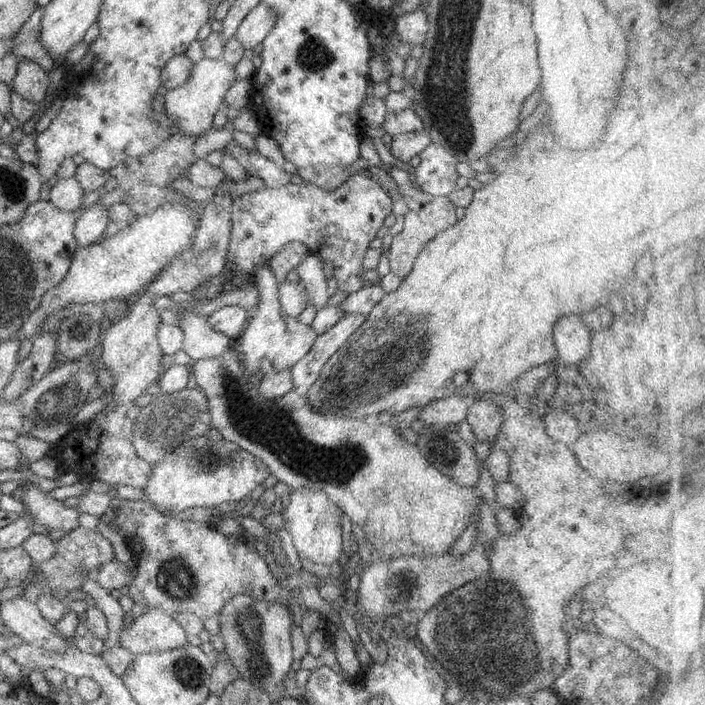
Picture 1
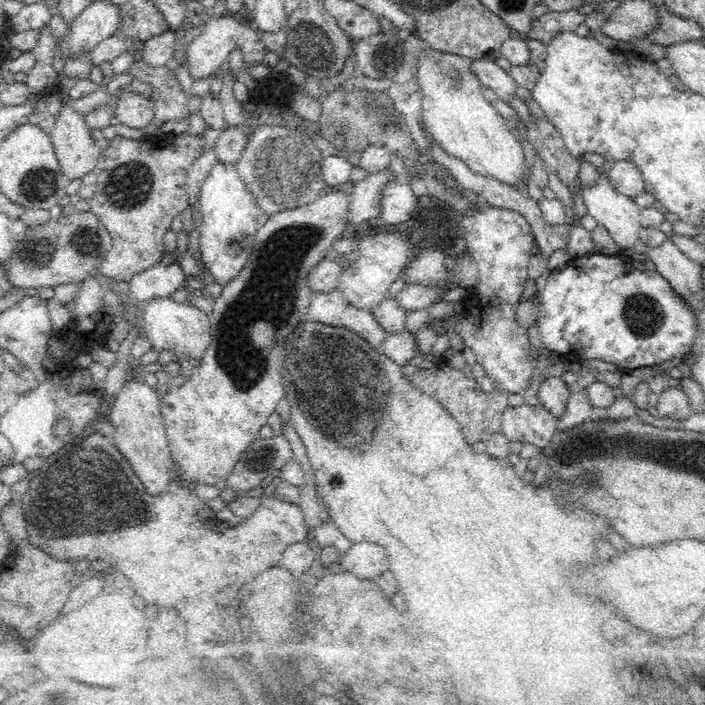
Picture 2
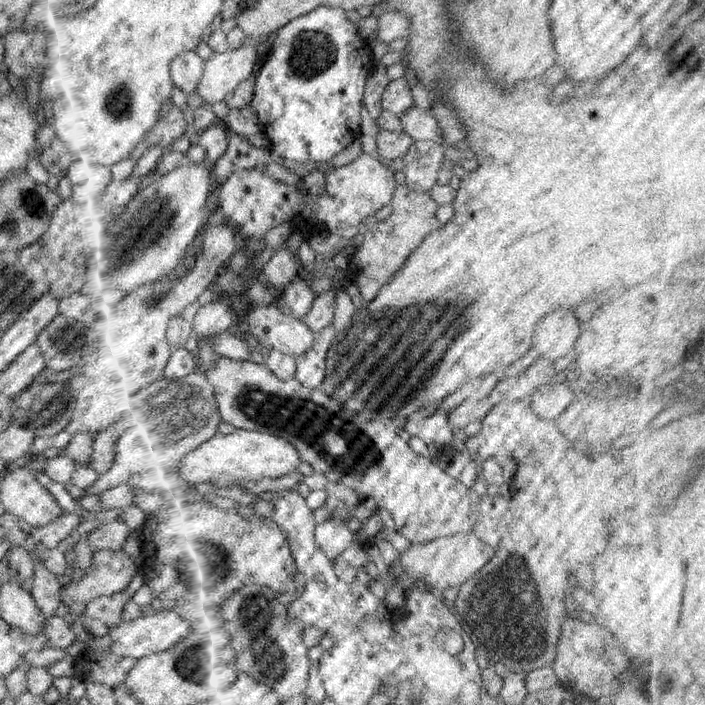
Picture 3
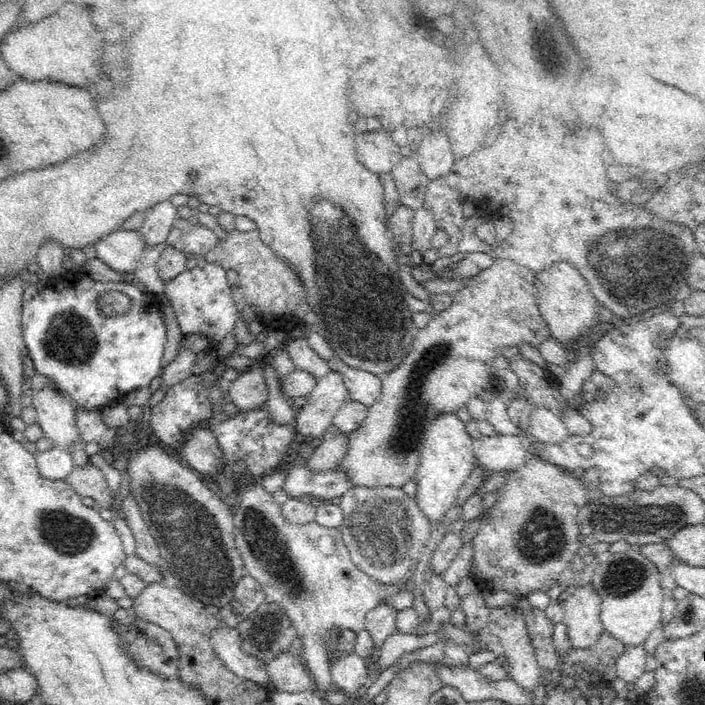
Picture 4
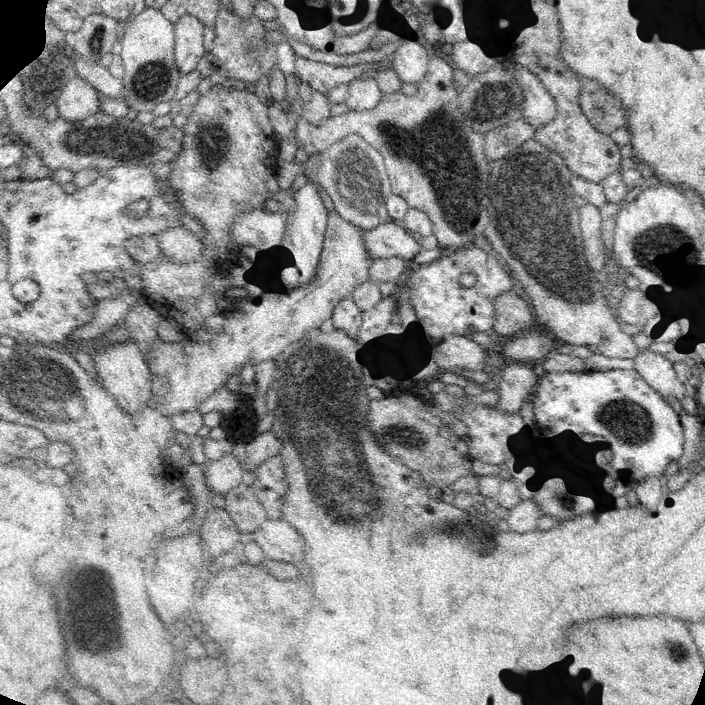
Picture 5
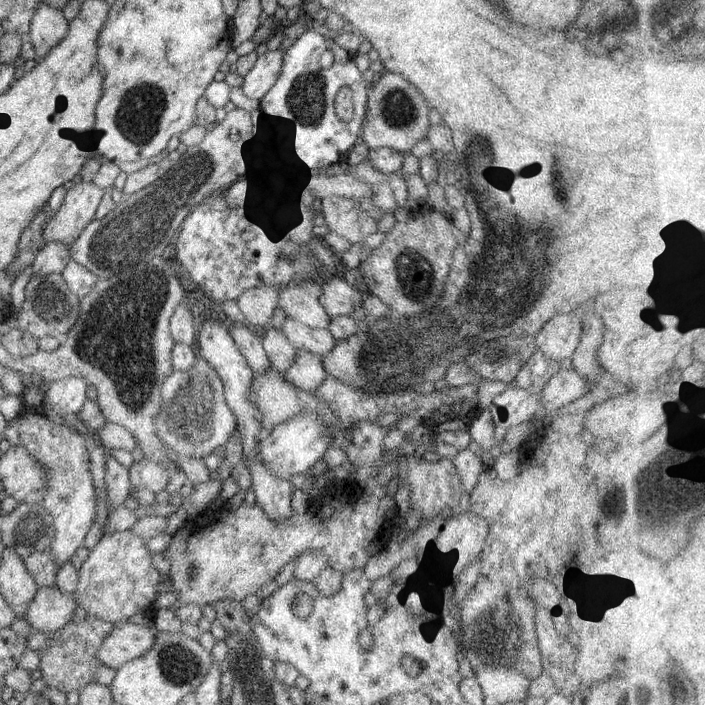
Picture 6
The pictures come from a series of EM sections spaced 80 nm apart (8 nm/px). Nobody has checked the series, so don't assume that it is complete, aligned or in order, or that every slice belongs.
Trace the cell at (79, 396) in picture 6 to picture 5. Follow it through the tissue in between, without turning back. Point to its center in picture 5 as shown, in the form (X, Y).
(410, 61)

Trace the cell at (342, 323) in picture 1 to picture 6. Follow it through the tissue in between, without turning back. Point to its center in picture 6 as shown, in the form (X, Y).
(309, 372)

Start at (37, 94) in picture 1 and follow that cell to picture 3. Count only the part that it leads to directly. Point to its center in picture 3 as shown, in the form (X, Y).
(24, 51)

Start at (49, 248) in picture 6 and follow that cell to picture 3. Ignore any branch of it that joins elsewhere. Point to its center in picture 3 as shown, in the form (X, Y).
(24, 333)

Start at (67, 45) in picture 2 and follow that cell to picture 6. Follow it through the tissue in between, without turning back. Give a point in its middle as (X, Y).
(11, 579)

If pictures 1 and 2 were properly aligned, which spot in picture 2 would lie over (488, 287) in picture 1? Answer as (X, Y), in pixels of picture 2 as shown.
(402, 476)

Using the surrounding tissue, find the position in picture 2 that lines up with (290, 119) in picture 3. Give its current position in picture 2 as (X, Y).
(578, 292)

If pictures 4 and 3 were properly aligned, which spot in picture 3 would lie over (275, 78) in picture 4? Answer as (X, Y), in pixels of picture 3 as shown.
(621, 217)

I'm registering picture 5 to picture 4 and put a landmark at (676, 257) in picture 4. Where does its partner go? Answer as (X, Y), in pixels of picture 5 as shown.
(6, 387)

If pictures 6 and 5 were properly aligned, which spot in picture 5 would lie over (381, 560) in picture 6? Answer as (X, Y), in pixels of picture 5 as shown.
(142, 305)

